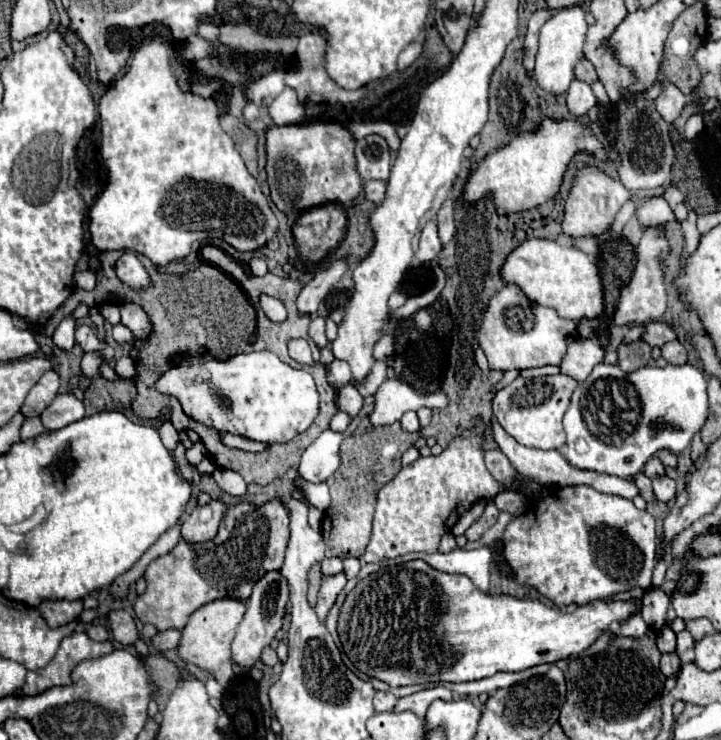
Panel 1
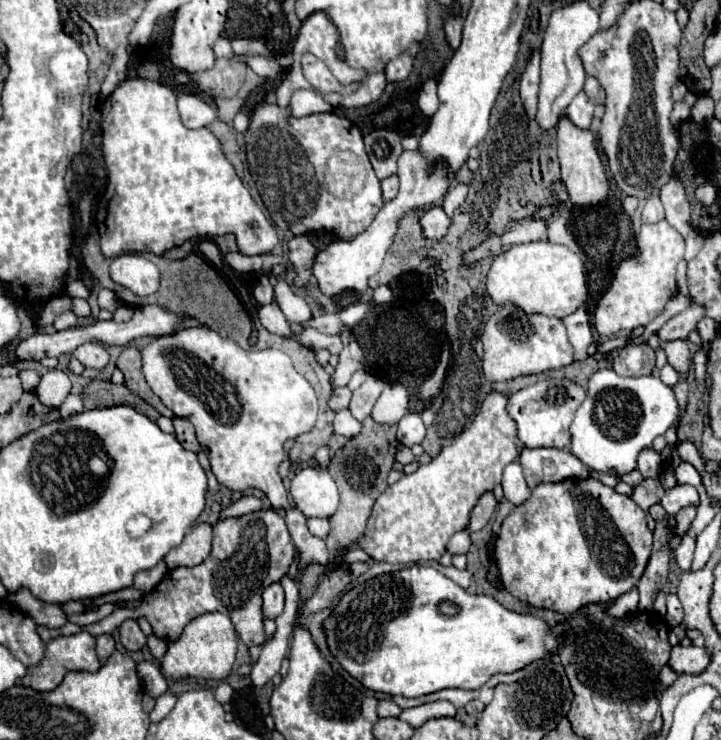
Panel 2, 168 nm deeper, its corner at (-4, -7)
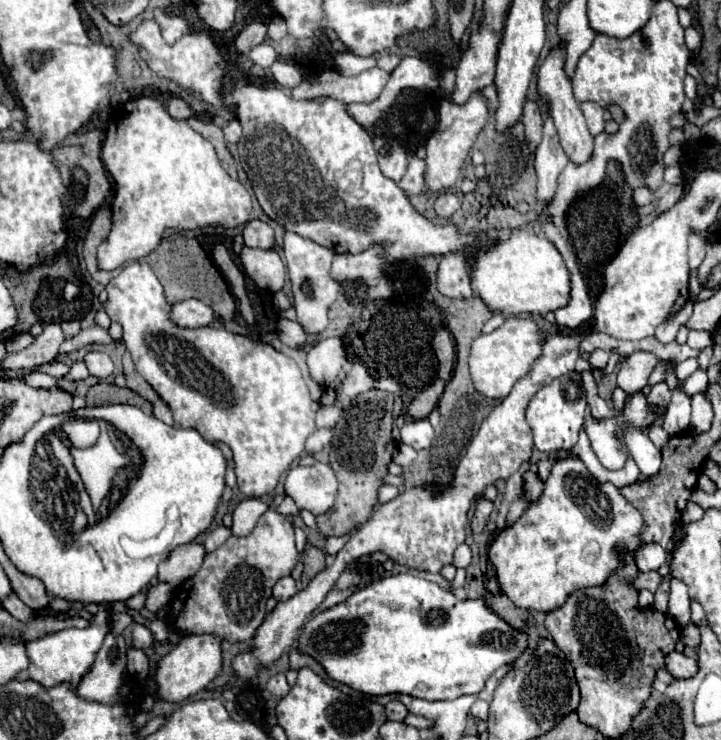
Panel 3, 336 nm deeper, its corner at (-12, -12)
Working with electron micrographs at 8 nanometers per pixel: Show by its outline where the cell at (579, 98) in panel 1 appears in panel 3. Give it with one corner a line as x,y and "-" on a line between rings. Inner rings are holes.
582,102
580,108
582,108
582,114
584,114
586,122
588,122
590,134
592,136
600,134
602,132
602,124
604,124
604,118
602,118
604,108
600,104
596,104
596,102

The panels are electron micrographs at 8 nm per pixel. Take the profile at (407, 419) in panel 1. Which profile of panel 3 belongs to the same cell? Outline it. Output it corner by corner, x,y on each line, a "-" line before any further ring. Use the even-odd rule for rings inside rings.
426,418
424,420
408,420
400,428
400,440
402,440
402,444
412,446
414,450
422,450
432,444
434,430

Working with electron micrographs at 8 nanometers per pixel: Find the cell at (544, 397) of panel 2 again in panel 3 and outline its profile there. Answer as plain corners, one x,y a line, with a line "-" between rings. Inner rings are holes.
578,372
556,378
548,386
540,388
526,408
526,422
534,432
534,446
542,452
572,450
578,442
578,434
584,424
584,414
586,414
586,392
582,388

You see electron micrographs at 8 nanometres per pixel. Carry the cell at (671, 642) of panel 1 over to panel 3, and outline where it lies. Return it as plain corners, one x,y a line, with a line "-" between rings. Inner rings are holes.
672,652
666,656
666,670
674,676
674,678
692,678
698,672
698,660
696,658
688,658
680,652

